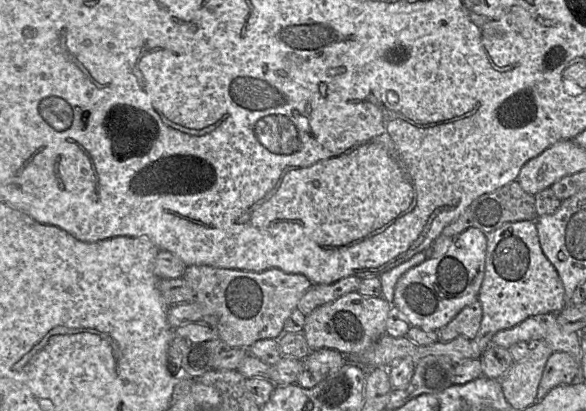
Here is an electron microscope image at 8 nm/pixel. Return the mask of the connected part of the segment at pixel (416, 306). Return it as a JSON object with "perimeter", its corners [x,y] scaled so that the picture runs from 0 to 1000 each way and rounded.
{"perimeter":[[[799,555],[773,584],[756,620],[727,630],[679,681],[671,747],[691,766],[701,796],[749,805],[792,747],[816,727],[828,667],[829,616],[831,572],[817,555]]]}

